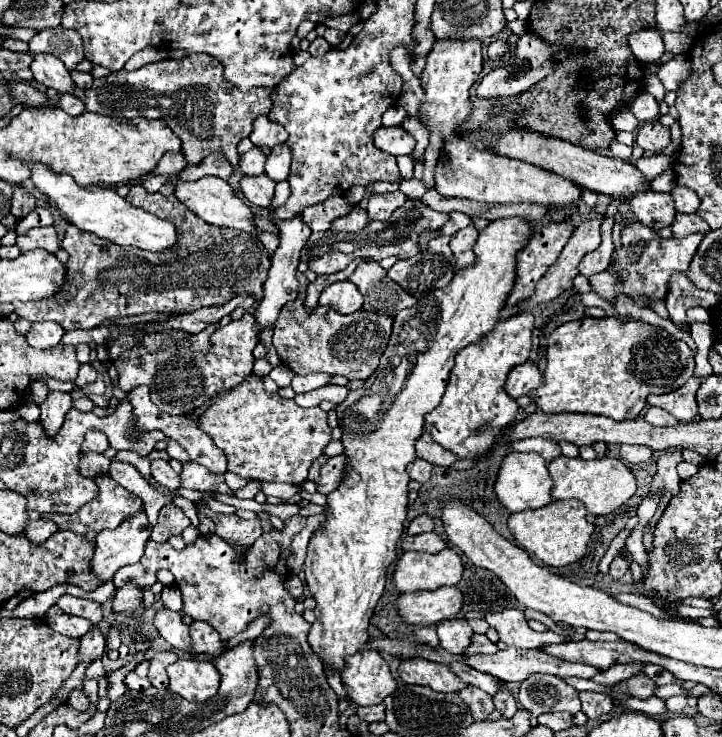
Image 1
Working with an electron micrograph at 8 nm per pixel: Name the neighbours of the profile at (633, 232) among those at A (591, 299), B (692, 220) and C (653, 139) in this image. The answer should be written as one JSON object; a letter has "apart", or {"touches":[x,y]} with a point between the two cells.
{"A":{"touches":[602,298]},"B":{"touches":[689,234]},"C":"apart"}

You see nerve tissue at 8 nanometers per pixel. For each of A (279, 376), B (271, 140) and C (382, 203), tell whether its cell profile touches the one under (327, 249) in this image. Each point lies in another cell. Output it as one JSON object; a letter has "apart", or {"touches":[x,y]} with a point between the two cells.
{"A":"apart","B":"apart","C":{"touches":[391,215]}}

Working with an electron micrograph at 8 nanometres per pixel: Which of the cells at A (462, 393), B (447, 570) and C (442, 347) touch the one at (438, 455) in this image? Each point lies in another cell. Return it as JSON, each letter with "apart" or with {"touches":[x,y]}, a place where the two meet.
{"A":{"touches":[441,445]},"B":"apart","C":{"touches":[414,444]}}

